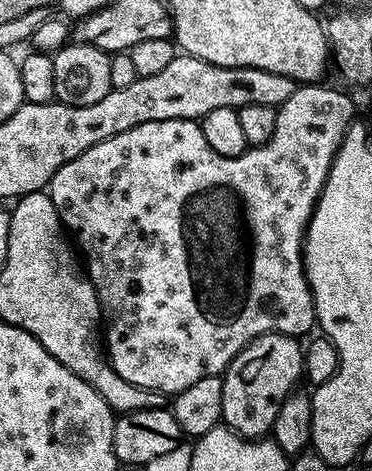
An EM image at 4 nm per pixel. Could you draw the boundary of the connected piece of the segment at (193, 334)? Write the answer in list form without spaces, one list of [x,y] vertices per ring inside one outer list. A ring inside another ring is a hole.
[[[316,82],[296,87],[295,92],[289,94],[289,98],[285,98],[285,102],[277,109],[277,126],[273,126],[273,138],[256,148],[248,147],[239,156],[217,154],[217,150],[205,142],[205,134],[196,121],[158,120],[138,124],[133,126],[133,130],[125,130],[125,134],[97,142],[97,146],[85,150],[85,154],[73,158],[73,162],[65,162],[65,166],[53,174],[49,185],[51,201],[60,222],[77,248],[79,243],[78,251],[87,278],[95,287],[99,299],[107,359],[111,361],[113,370],[125,378],[125,382],[133,382],[133,386],[141,386],[151,392],[174,394],[193,386],[193,382],[201,382],[201,378],[226,372],[235,355],[259,336],[280,332],[283,336],[303,338],[308,335],[306,332],[310,328],[316,327],[315,303],[311,297],[311,287],[307,285],[307,273],[303,271],[303,241],[307,235],[307,224],[327,181],[331,163],[335,160],[344,134],[356,119],[354,102],[345,93],[335,88],[326,88],[325,85]]]

